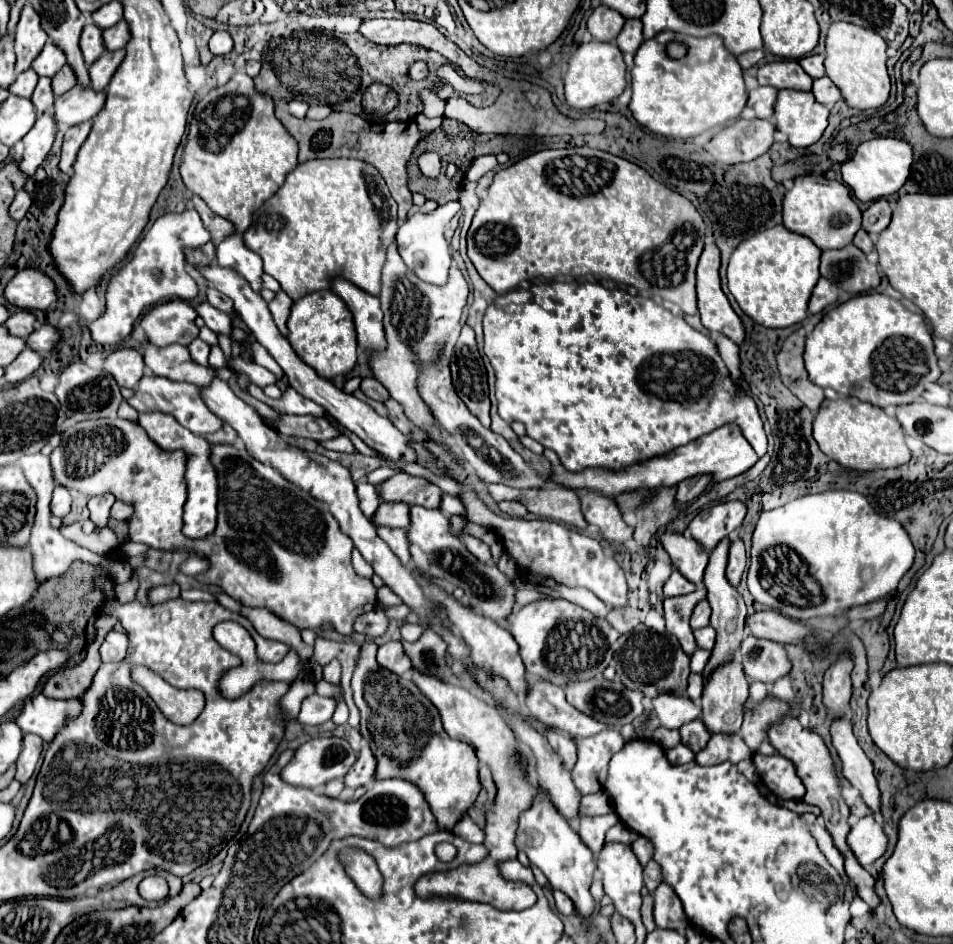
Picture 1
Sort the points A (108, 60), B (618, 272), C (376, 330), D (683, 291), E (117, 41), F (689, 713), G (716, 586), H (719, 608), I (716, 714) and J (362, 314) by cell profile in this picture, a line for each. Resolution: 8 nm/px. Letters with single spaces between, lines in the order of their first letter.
A
B D
C J
E
F
G H
I

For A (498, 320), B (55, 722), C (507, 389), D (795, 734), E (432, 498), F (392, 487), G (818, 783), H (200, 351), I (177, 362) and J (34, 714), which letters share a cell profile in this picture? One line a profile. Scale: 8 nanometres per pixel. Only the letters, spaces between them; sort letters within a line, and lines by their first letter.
A C
B J
D G
E F
H
I

